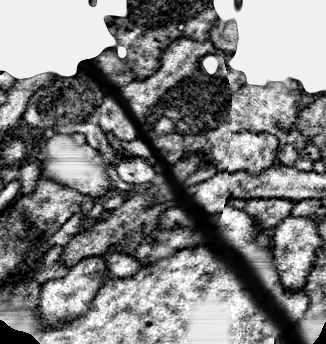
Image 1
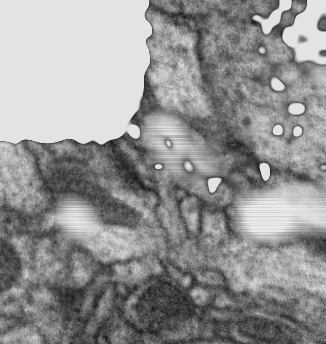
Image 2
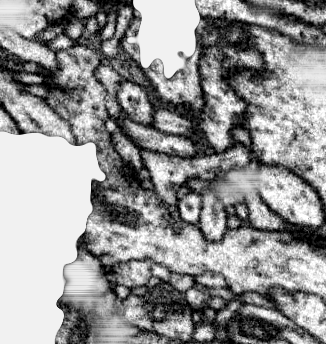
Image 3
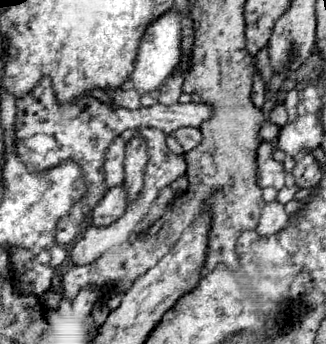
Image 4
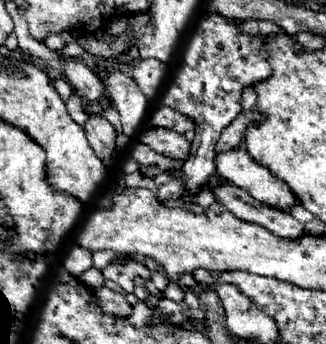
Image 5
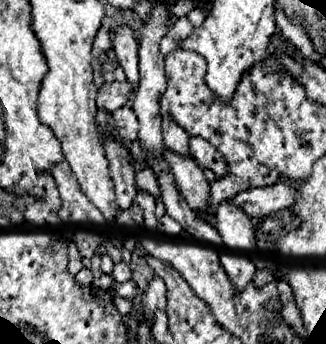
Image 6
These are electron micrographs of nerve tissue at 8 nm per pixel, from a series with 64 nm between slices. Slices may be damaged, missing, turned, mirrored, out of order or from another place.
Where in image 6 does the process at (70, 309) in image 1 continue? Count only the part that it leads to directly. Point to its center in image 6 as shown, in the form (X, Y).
(237, 229)

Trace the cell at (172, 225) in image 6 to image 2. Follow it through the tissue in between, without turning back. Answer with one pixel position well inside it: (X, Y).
(190, 206)

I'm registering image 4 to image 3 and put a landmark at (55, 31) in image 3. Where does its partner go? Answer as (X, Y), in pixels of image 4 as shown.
(51, 310)

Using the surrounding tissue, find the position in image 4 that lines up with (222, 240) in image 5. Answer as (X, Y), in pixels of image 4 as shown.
(219, 79)

